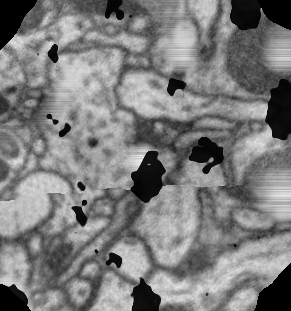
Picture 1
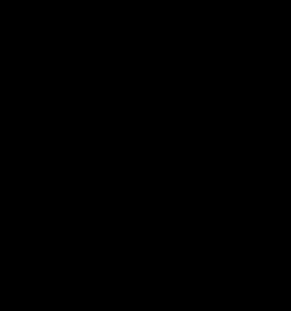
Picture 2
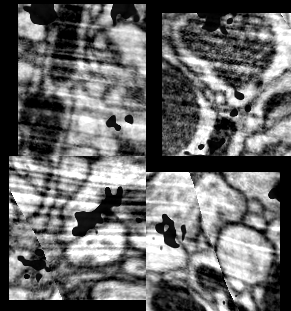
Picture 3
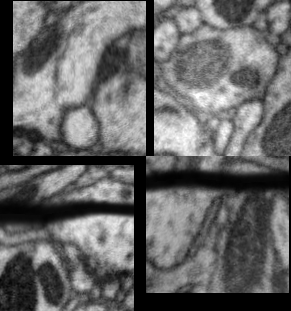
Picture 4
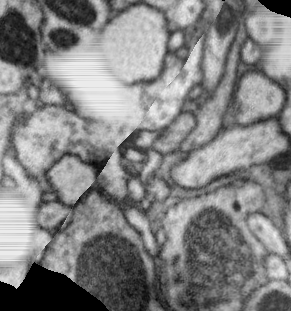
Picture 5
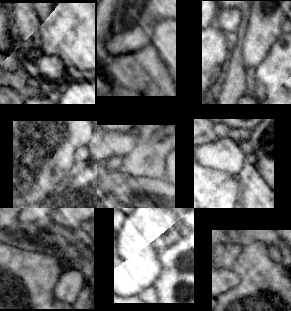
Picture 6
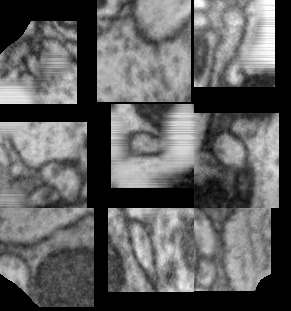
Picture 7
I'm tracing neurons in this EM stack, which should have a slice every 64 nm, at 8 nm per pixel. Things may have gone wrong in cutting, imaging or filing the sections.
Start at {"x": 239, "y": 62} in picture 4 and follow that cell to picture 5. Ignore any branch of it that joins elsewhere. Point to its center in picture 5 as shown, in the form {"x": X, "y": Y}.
{"x": 207, "y": 261}

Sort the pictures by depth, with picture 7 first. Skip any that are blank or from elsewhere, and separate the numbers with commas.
7, 4, 1, 5, 6, 3

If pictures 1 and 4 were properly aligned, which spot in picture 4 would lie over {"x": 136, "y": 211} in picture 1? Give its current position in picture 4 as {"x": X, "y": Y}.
{"x": 122, "y": 144}

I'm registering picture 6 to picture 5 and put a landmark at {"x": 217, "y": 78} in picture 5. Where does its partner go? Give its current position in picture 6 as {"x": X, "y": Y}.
{"x": 246, "y": 61}

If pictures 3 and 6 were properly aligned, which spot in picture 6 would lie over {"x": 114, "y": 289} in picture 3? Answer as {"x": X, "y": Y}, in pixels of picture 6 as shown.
{"x": 253, "y": 33}

